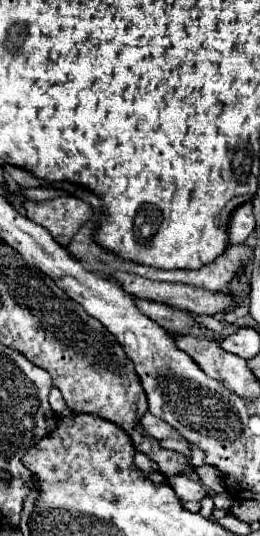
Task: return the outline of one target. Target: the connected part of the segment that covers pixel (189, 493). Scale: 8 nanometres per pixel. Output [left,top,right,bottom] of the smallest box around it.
[169,475,208,502]

